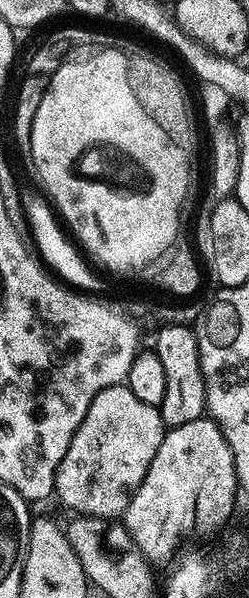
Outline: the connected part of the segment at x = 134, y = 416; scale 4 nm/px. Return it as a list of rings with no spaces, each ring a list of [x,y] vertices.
[[[125,384],[104,388],[88,404],[88,412],[56,468],[54,494],[75,515],[118,520],[123,517],[152,456],[160,449],[167,425],[161,409],[144,404]]]

